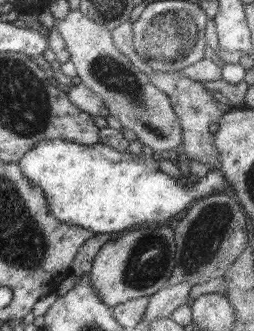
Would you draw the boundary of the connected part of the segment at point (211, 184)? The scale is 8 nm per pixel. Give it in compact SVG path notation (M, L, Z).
M60 138L45 139L27 151L18 164L23 174L44 191L52 217L72 227L84 227L95 235L122 233L122 229L136 229L140 223L158 225L158 221L176 217L194 199L228 190L227 177L210 169L198 184L186 191L184 185L162 173L158 161L152 157L123 152L102 142L88 145Z

